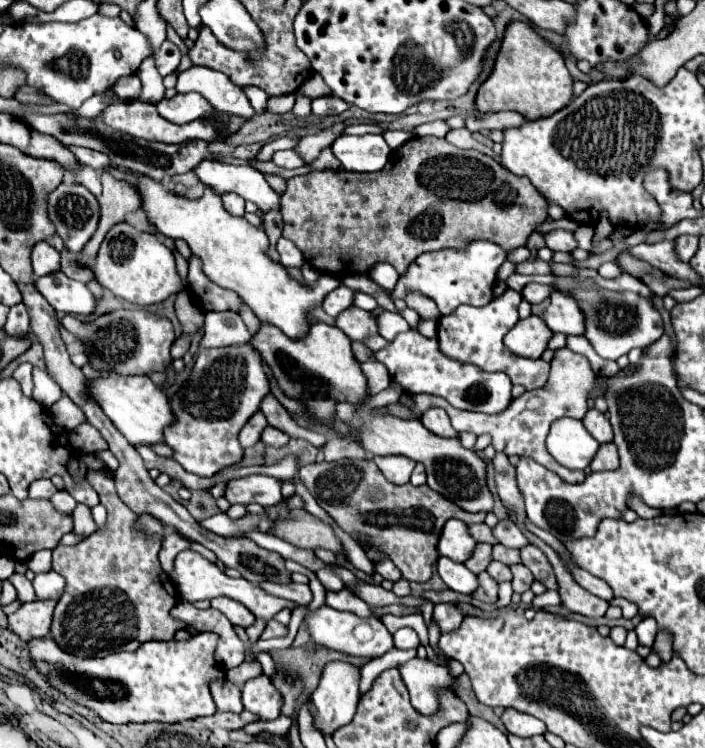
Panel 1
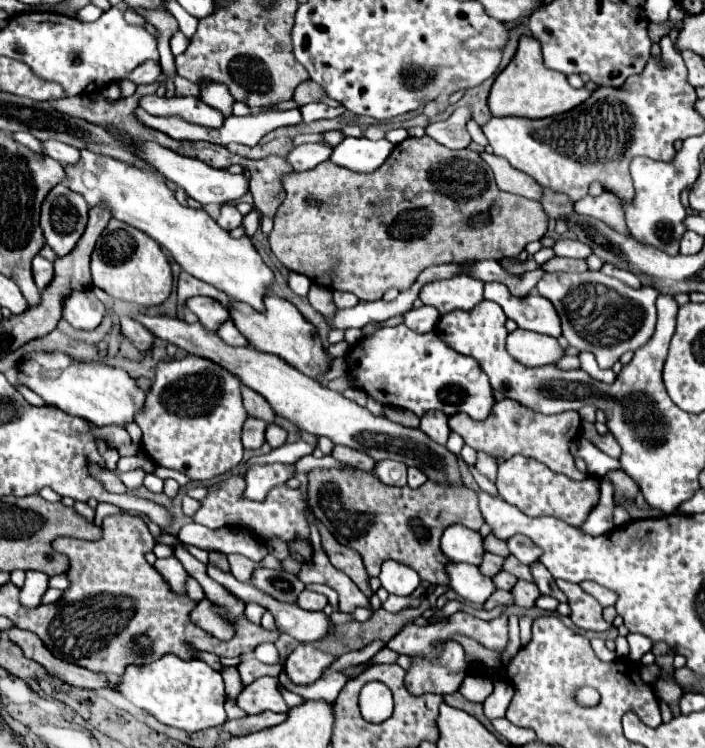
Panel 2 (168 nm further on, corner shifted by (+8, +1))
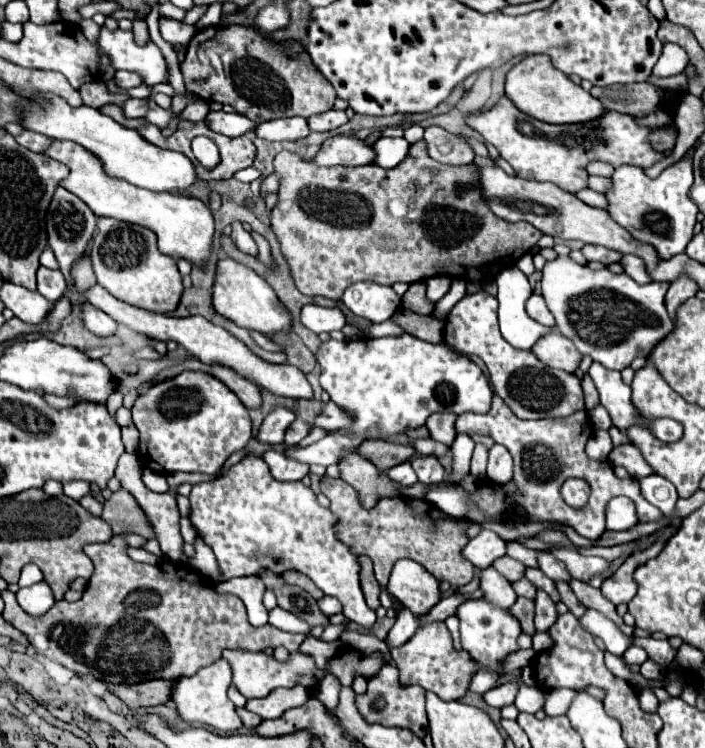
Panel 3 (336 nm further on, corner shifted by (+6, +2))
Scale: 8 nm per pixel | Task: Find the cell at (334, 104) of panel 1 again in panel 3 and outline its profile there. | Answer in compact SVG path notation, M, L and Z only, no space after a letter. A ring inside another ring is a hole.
M328 110L328 112L322 112L322 114L308 118L310 130L316 130L316 132L334 130L334 128L342 126L344 122L348 122L348 116L346 116L344 110Z

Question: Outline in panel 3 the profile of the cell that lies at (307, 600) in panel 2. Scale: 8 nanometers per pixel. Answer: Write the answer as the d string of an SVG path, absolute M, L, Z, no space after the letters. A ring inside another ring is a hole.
M324 596L318 600L318 608L326 614L326 616L332 616L332 614L338 614L342 612L342 604L338 604L338 600L330 598L330 596Z

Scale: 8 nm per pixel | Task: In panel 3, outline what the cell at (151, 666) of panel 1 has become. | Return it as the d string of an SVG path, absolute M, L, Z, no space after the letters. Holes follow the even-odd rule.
M220 658L212 666L206 666L200 672L196 672L192 678L188 676L178 678L170 692L170 702L166 702L166 706L174 708L178 716L190 726L204 726L218 732L234 732L242 726L242 720L238 718L236 706L228 700L228 694L226 694L230 688L230 682L232 682L230 666L226 664L226 660Z

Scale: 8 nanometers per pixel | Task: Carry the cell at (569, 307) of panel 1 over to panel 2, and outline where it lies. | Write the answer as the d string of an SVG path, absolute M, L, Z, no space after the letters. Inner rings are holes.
M486 283L484 285L484 299L498 303L508 319L514 319L520 329L536 331L552 337L560 337L560 319L546 297L540 295L526 295L522 299L511 295L502 283Z

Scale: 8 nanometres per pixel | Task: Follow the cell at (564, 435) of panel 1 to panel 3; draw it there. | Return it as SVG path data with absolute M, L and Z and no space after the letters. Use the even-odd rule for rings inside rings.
M652 474L646 478L640 478L640 490L642 496L652 502L654 506L658 506L662 510L662 514L670 520L670 526L680 526L680 516L676 516L676 502L678 502L678 492L676 488L662 476Z

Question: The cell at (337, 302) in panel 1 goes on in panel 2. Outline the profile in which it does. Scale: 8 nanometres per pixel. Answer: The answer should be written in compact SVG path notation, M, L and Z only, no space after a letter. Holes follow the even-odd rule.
M334 291L334 303L338 309L346 309L352 305L358 305L358 297L354 293L344 293L344 291Z

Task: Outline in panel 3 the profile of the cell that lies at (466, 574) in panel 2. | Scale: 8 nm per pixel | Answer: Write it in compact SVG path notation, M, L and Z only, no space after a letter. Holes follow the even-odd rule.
M492 566L480 570L480 590L484 598L498 608L510 608L510 604L514 604L516 600L510 582L504 576L500 576Z

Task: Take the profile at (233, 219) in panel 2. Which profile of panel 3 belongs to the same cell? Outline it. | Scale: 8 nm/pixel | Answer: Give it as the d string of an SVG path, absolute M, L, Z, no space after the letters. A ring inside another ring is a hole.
M232 222L232 238L234 238L236 246L238 246L242 252L246 252L246 254L250 254L250 256L256 256L256 254L258 254L258 248L256 248L250 232L246 232L240 222Z

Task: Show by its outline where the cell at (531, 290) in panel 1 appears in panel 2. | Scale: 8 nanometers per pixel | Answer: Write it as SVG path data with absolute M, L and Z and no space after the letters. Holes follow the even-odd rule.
M554 271L544 273L536 289L554 305L558 317L562 319L562 335L568 343L580 351L592 353L602 369L612 369L612 365L626 351L640 349L654 333L656 297L660 293L652 287L632 289L620 279L608 277L600 271Z

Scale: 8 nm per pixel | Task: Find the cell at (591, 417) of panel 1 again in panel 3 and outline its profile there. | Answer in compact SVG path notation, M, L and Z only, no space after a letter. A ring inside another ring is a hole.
M632 444L614 446L614 450L608 456L608 462L612 466L624 466L630 472L632 478L642 478L642 476L654 474L654 472L650 472L650 468L646 468L646 462L642 460L642 454Z

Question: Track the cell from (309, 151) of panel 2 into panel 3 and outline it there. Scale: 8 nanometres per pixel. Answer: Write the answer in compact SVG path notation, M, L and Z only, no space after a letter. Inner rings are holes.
M332 136L328 138L314 158L302 158L312 166L362 166L372 162L374 152L370 146L354 136Z

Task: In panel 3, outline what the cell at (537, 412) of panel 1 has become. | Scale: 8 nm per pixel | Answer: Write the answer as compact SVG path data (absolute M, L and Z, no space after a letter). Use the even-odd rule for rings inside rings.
M494 396L492 408L488 414L470 414L470 412L462 414L456 418L456 430L464 432L464 434L472 434L472 432L484 434L484 436L490 436L494 442L506 446L514 458L514 478L508 486L478 484L478 490L474 494L468 494L462 488L458 488L458 494L456 494L456 486L432 490L426 496L426 500L432 502L434 506L442 508L444 512L450 512L450 516L466 516L464 498L468 496L488 516L504 516L506 520L510 520L514 506L522 506L534 518L560 520L560 522L570 524L578 534L582 534L586 538L598 538L604 532L608 502L616 496L628 496L636 504L638 522L654 522L654 520L662 518L662 512L656 506L652 506L648 500L642 498L640 486L634 478L620 480L614 476L612 466L608 462L588 460L588 456L584 454L584 446L592 434L592 428L588 424L588 414L584 410L574 412L568 418L522 420L502 402L500 396ZM566 478L584 478L590 484L592 494L590 494L586 508L574 510L568 504L564 504L564 500L558 494L558 488L562 486L562 480L566 480Z

